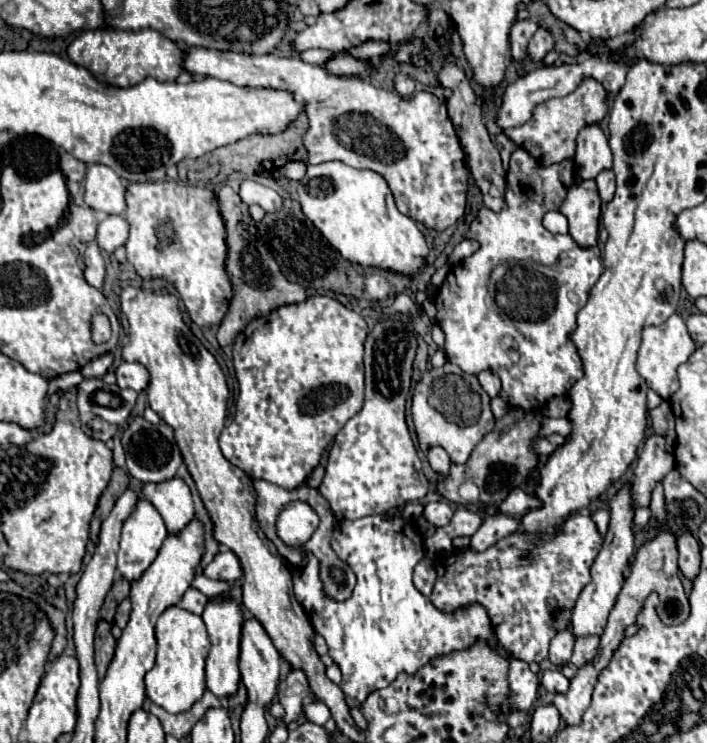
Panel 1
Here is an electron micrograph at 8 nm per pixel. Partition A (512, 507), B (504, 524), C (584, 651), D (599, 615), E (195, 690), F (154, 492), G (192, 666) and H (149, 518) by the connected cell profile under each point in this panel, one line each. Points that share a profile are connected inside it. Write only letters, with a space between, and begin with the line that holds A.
A
B
C
D
E G
F
H

